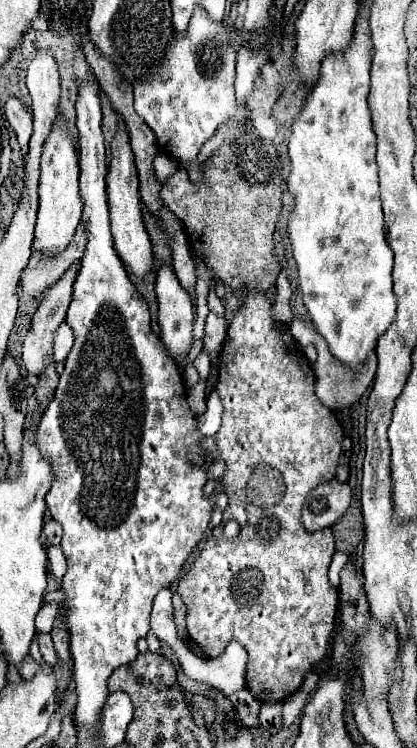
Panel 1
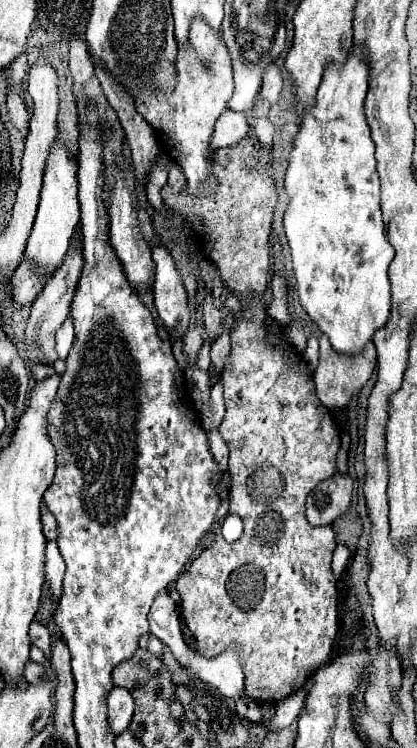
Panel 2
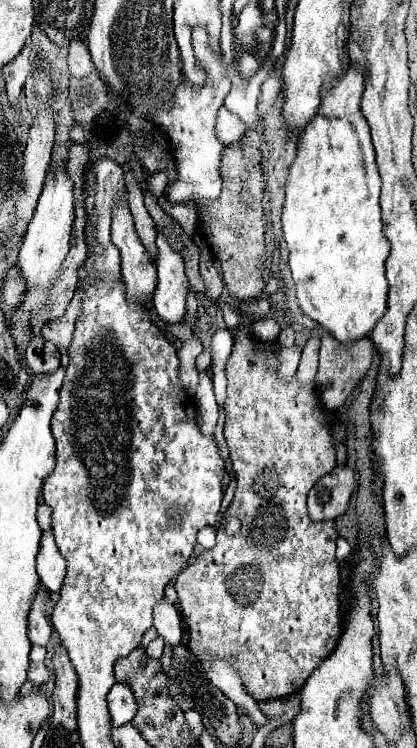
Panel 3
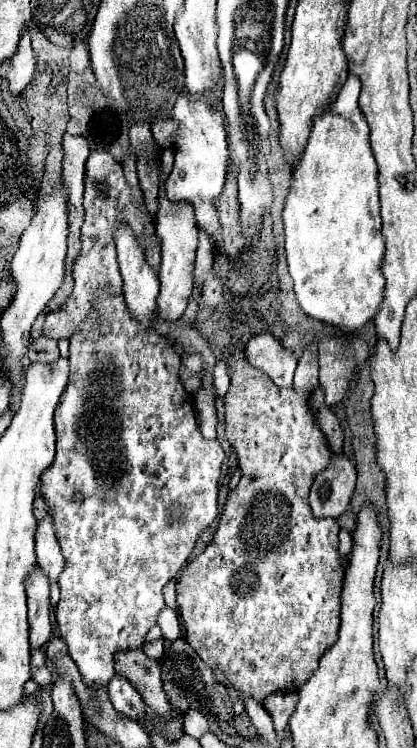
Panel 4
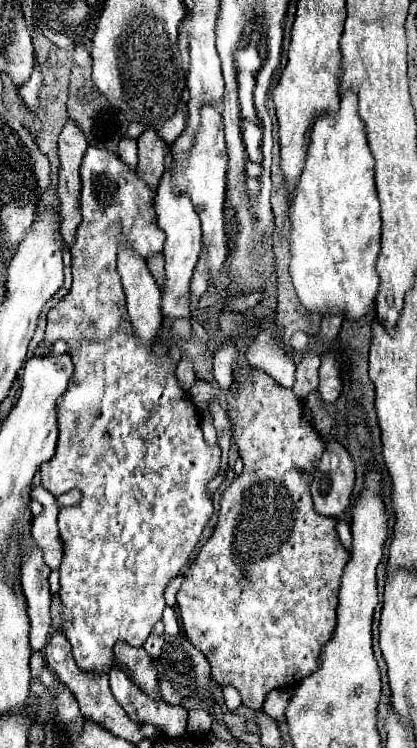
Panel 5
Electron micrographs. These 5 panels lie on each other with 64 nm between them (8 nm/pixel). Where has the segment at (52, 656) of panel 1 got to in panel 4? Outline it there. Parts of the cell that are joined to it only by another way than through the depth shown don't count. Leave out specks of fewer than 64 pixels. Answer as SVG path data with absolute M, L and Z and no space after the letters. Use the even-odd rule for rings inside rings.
M38 566L32 572L32 578L28 578L28 624L30 624L30 646L44 648L52 634L50 584Z

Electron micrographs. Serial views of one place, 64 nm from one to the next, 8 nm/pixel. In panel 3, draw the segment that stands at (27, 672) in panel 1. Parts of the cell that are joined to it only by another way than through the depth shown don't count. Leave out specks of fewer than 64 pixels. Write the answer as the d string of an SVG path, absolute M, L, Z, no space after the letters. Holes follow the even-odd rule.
M30 664L28 668L28 680L34 684L34 686L42 686L46 680L48 680L48 668L44 664Z

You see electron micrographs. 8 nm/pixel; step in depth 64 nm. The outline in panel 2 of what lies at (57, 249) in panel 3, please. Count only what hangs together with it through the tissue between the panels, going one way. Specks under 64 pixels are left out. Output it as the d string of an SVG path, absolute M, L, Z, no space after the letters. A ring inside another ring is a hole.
M58 138L52 142L46 168L44 168L44 182L40 192L38 214L34 220L34 228L26 246L26 260L34 262L40 274L50 274L68 252L70 238L74 234L76 224L80 222L80 204L78 204L78 166L74 156L68 154L68 148Z

